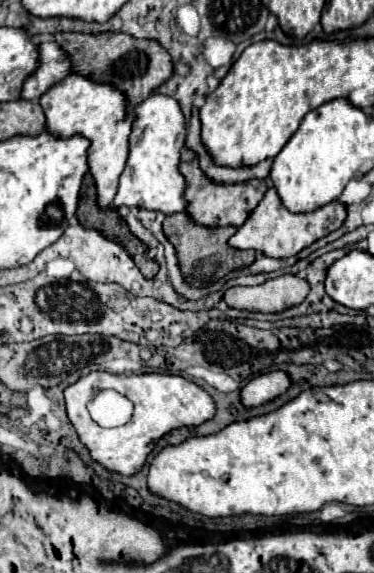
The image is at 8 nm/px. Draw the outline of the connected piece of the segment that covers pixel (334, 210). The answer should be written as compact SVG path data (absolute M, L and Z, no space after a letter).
M269 187L263 201L255 207L255 211L249 215L249 221L245 221L237 233L229 239L229 245L235 249L255 249L263 251L269 257L291 257L309 247L313 241L321 239L323 235L329 235L331 231L339 229L347 217L347 207L341 201L331 201L311 213L291 213L279 199L277 189Z

